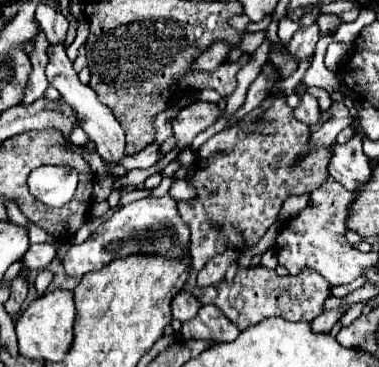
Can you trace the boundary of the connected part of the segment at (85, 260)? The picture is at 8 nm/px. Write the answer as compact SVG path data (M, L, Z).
M171 195L147 197L121 207L111 219L101 223L87 241L83 241L81 245L71 245L67 255L63 257L63 267L67 275L83 277L89 271L105 267L113 259L127 255L161 255L165 259L181 261L189 255L189 245L191 231L177 211L177 201Z

